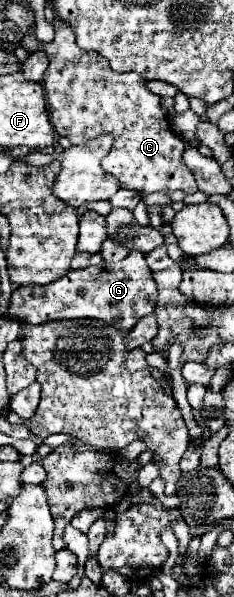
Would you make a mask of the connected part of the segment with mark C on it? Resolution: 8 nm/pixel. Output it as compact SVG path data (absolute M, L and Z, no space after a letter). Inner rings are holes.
M55 18L53 26L55 26L55 40L53 42L43 44L35 38L33 32L29 32L23 38L23 48L27 48L29 52L43 48L49 56L49 66L43 76L43 86L45 86L47 100L51 106L49 112L51 112L51 122L53 122L55 130L61 136L67 136L71 140L71 144L81 144L83 140L95 138L99 134L113 134L115 142L113 142L111 152L105 158L105 170L119 180L121 188L135 190L143 196L155 194L155 192L171 194L173 190L181 190L185 194L197 192L195 176L187 168L187 164L183 162L183 152L185 152L187 144L171 130L169 118L167 118L165 110L161 108L161 98L145 88L145 82L141 80L141 76L137 76L137 72L117 74L111 70L109 62L99 52L81 50L75 42L73 30L65 22Z

